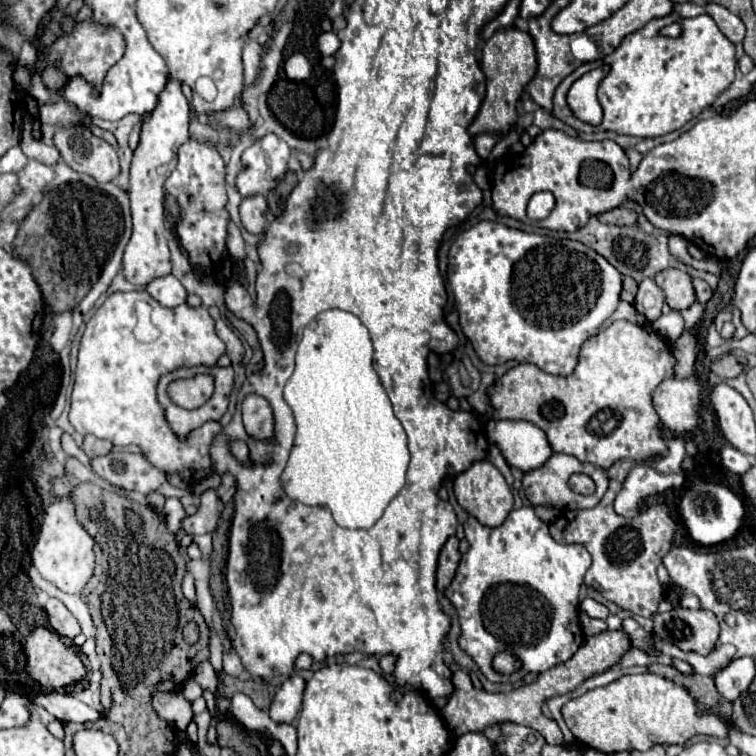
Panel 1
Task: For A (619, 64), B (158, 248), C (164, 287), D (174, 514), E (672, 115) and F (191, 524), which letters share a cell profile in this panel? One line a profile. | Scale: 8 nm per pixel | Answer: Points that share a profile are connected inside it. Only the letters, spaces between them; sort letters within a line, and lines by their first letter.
A E
B
C
D
F

